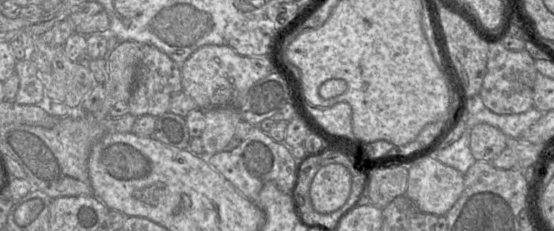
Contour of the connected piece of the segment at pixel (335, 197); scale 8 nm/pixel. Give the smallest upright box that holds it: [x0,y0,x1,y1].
[310,164,352,214]

